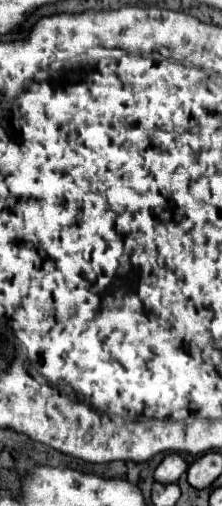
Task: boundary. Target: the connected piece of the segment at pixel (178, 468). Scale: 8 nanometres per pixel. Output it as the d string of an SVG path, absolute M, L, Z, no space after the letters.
M168 454L156 468L154 472L154 480L160 484L174 484L178 482L178 478L186 472L188 464L184 460L184 456L178 454Z

